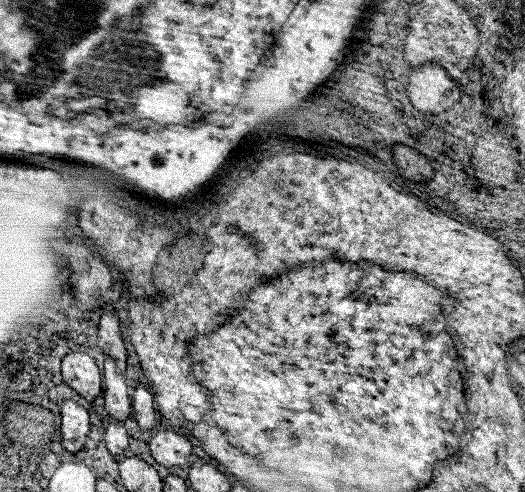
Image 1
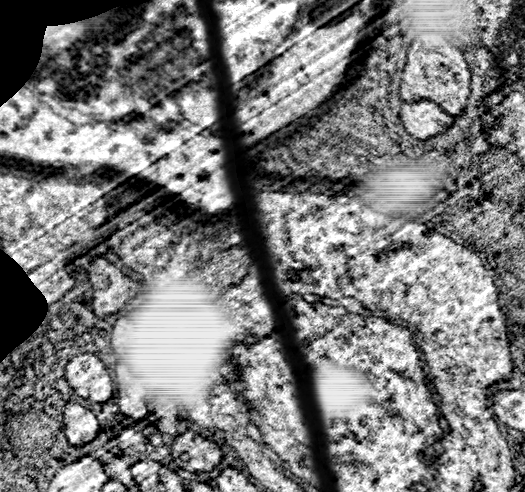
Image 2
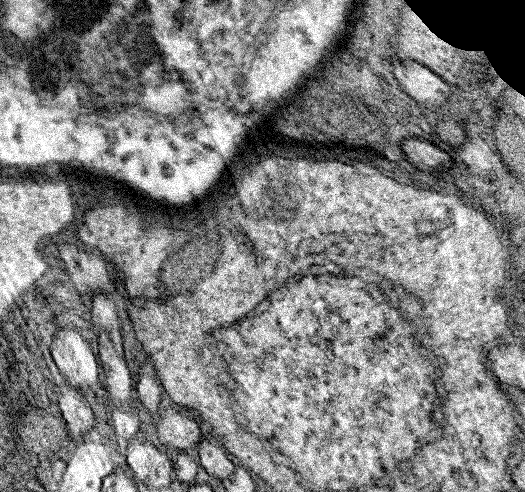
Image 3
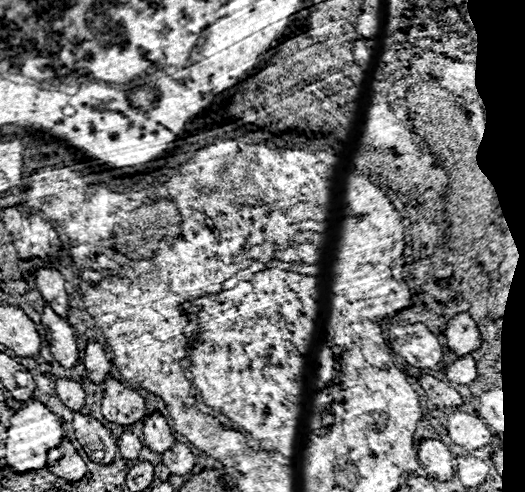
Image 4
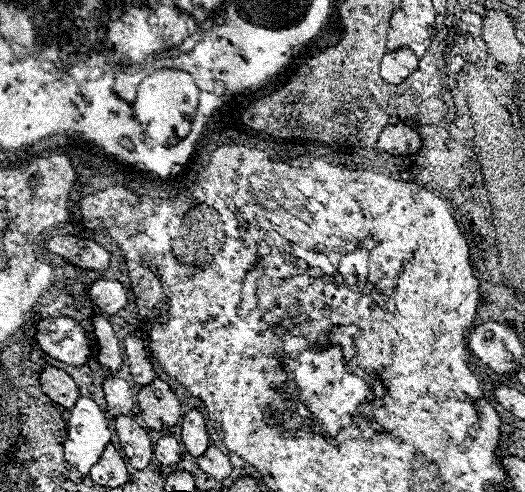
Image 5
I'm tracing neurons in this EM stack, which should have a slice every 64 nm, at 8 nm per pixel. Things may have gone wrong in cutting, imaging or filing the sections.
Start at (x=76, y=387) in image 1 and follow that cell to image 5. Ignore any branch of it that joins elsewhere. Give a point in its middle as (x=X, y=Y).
(x=63, y=338)

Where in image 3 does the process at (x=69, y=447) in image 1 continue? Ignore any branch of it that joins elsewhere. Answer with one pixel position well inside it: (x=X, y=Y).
(x=77, y=414)

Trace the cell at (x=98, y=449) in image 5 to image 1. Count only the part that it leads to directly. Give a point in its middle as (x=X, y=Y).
(x=72, y=491)

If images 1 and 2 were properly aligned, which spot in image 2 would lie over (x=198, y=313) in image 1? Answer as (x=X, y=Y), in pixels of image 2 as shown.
(x=234, y=324)

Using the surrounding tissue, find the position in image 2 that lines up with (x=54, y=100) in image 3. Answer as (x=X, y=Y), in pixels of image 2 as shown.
(x=86, y=106)

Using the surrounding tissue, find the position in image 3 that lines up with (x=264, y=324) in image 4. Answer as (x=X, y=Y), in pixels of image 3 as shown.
(x=303, y=344)

